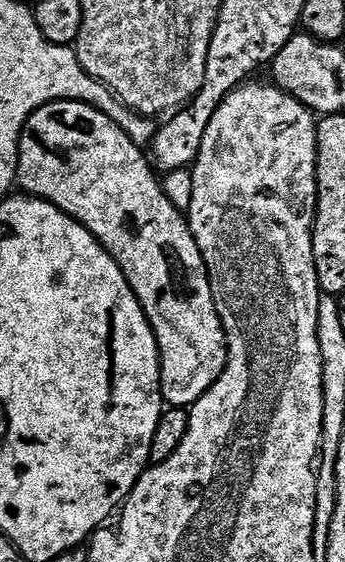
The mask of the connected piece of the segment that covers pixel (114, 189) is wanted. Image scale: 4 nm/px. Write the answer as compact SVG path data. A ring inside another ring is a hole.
M53 100L26 119L16 149L16 184L23 193L46 200L73 220L79 220L118 263L158 343L163 401L169 407L171 404L186 410L220 378L226 365L226 332L214 309L210 275L206 273L196 238L190 233L187 217L183 213L181 216L177 206L166 197L151 161L144 152L142 157L142 152L112 118L92 105L75 100Z

